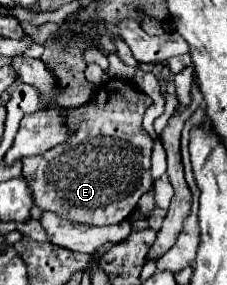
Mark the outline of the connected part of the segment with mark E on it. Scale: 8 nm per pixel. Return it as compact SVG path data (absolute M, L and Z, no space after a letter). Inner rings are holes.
M109 80L105 86L99 88L93 102L81 106L79 110L73 110L73 122L77 122L77 132L73 132L73 138L69 138L65 146L55 146L53 150L47 150L39 156L27 156L23 162L23 176L29 182L35 206L65 216L69 220L89 222L93 226L109 226L123 222L135 210L139 198L153 188L153 140L141 126L143 114L151 104L153 100L141 90L135 90L131 84L123 80Z

